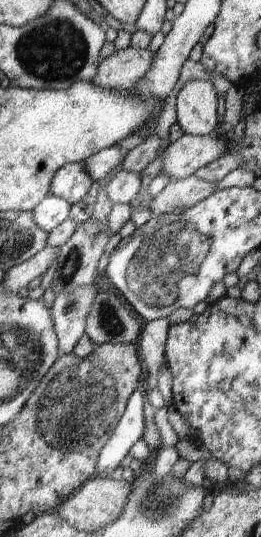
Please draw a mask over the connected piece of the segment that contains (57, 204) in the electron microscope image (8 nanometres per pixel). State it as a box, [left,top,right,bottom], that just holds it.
[33,193,72,233]

